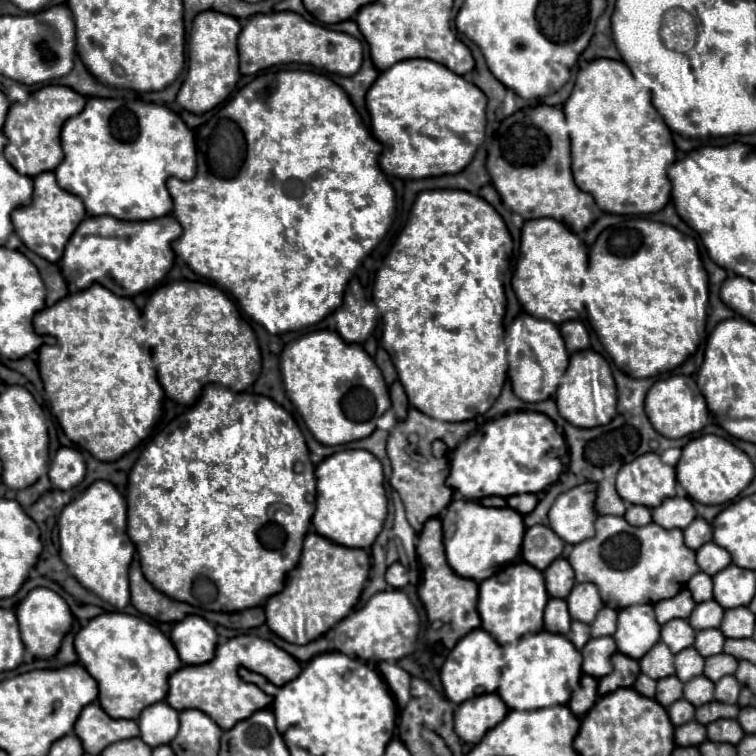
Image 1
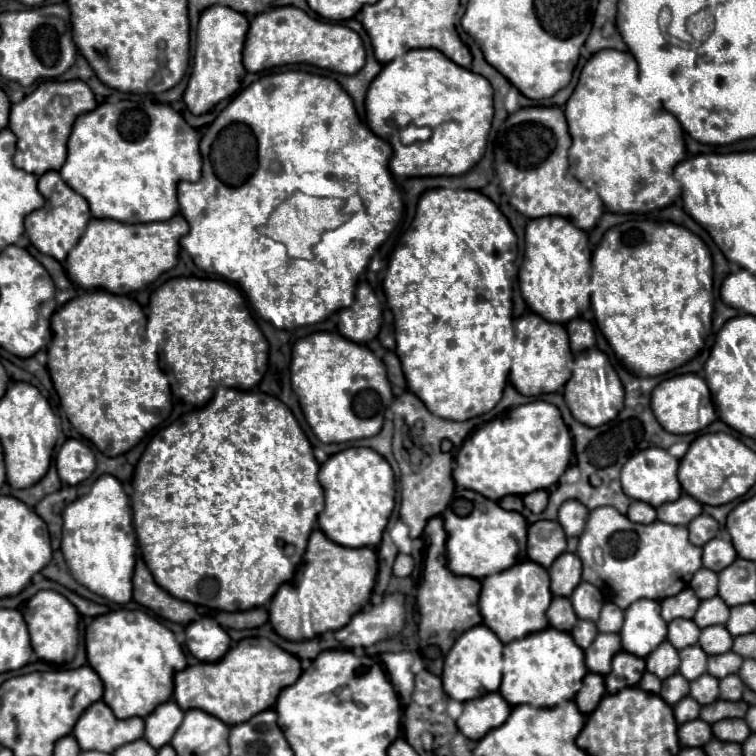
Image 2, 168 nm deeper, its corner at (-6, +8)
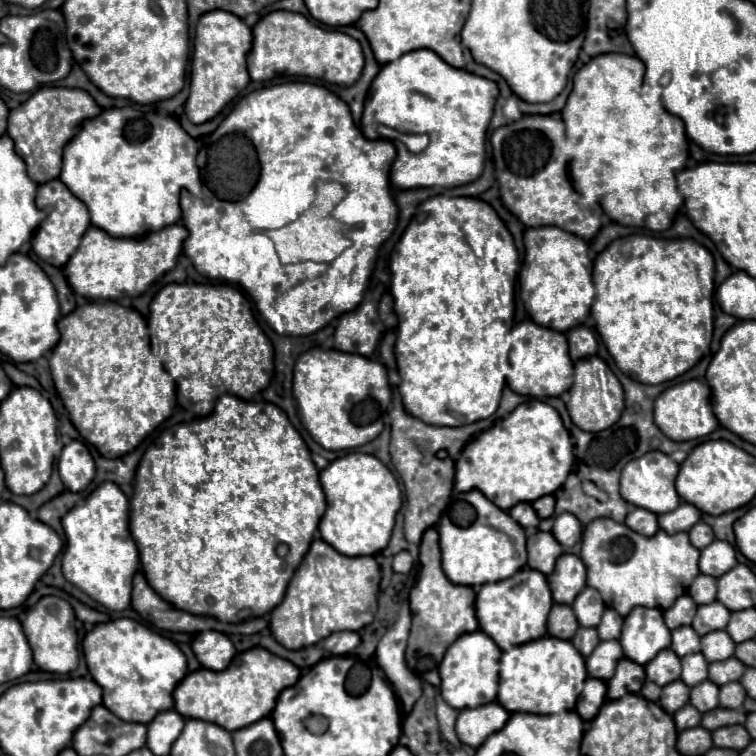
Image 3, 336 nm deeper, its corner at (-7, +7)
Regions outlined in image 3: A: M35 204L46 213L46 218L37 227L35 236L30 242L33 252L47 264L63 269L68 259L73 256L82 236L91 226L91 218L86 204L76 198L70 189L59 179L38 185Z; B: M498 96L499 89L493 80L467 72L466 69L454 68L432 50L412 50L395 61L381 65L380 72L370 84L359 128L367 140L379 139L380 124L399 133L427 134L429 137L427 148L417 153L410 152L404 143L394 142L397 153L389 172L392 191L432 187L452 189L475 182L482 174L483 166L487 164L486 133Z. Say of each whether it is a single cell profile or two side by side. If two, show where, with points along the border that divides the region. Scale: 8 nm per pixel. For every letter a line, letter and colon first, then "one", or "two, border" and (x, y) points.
A: one
B: one

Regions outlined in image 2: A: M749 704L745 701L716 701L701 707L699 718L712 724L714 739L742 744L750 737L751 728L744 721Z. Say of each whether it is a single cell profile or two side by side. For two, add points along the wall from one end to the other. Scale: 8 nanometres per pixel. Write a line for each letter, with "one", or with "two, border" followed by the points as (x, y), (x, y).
A: two, border (743, 718), (722, 718), (712, 724)

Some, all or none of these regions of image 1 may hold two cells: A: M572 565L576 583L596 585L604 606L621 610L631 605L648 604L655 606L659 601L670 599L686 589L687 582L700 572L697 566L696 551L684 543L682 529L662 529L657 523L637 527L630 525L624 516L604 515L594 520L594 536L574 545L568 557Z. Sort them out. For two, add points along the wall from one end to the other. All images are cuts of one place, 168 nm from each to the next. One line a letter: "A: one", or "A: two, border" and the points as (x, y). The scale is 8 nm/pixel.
A: one

